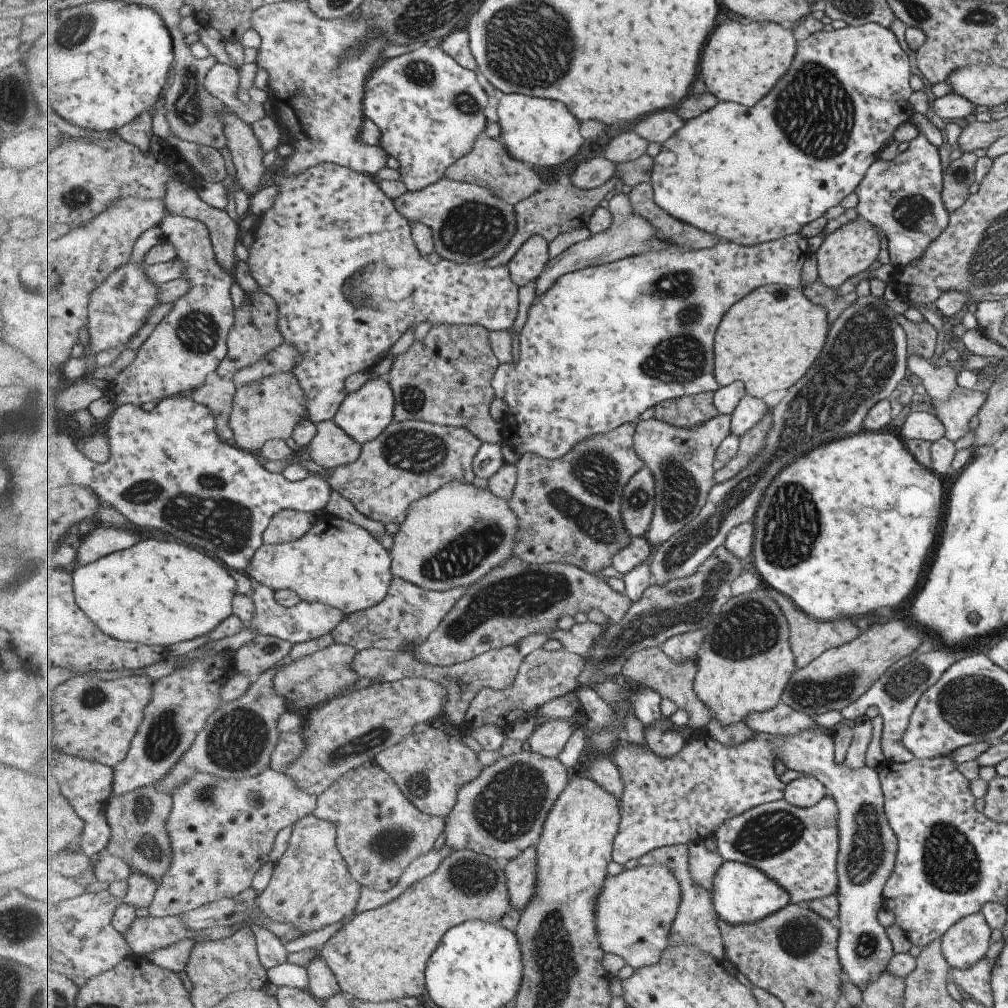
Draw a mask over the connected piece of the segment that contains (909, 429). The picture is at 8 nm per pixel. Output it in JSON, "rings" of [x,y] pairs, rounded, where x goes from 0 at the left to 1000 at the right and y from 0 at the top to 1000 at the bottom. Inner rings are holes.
{"rings":[[[905,409],[897,414],[893,435],[914,436],[925,439],[937,433],[937,425],[932,416],[920,409]]]}

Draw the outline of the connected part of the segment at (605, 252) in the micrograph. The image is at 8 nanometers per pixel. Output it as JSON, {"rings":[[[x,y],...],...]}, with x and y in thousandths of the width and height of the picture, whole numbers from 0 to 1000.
{"rings":[[[616,191],[604,196],[602,207],[606,210],[608,216],[605,225],[595,231],[588,231],[587,235],[563,246],[560,251],[557,251],[556,255],[547,256],[540,270],[533,276],[534,294],[541,292],[560,272],[569,271],[582,265],[595,265],[618,257],[641,253],[650,246],[670,244],[670,242],[666,242],[666,240],[657,237],[653,233],[653,226],[650,226],[647,220],[629,209],[626,193]]]}

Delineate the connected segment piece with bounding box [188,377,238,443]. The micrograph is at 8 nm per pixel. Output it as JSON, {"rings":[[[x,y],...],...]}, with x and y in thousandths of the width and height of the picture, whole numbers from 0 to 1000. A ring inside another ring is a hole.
{"rings":[[[210,375],[187,393],[196,400],[206,403],[213,412],[214,427],[223,438],[232,437],[232,429],[228,422],[228,413],[232,404],[232,395],[236,387],[230,375]]]}

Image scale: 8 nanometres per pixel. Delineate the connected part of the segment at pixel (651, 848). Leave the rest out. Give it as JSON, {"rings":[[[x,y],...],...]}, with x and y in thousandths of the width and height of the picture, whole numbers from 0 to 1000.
{"rings":[[[799,723],[797,727],[790,729],[766,729],[758,726],[750,726],[748,731],[742,732],[739,736],[729,740],[721,740],[711,733],[708,733],[704,728],[702,730],[689,730],[685,734],[680,735],[679,742],[672,747],[670,751],[657,751],[653,749],[644,739],[627,739],[626,735],[622,732],[615,736],[615,743],[611,744],[611,747],[607,748],[607,753],[611,756],[614,761],[616,768],[619,772],[619,790],[617,792],[617,814],[615,817],[615,825],[612,826],[611,835],[609,838],[608,854],[614,857],[622,857],[624,853],[628,851],[636,851],[640,849],[642,845],[649,846],[650,843],[656,840],[667,840],[670,838],[682,839],[682,837],[689,834],[691,836],[697,835],[702,829],[709,828],[714,822],[715,818],[719,817],[719,814],[725,813],[726,812],[732,811],[737,807],[740,807],[746,802],[752,801],[753,799],[759,797],[766,797],[775,793],[779,793],[780,778],[775,776],[775,768],[771,766],[771,757],[779,758],[781,764],[797,766],[800,769],[810,772],[813,777],[815,777],[820,782],[820,788],[826,788],[826,792],[830,792],[829,800],[834,800],[834,804],[831,804],[830,815],[834,815],[834,851],[829,853],[829,866],[830,871],[834,871],[834,883],[831,883],[828,887],[831,893],[831,909],[830,915],[833,919],[833,931],[831,932],[830,946],[833,951],[835,962],[838,965],[839,973],[846,976],[854,982],[862,973],[870,970],[876,963],[879,962],[882,951],[886,948],[886,943],[884,942],[884,936],[876,924],[877,921],[874,920],[868,908],[870,903],[876,899],[876,890],[874,884],[876,883],[876,878],[880,873],[880,870],[885,866],[885,861],[887,858],[887,849],[890,845],[889,831],[887,830],[886,824],[882,819],[881,813],[879,813],[877,807],[877,790],[875,789],[875,784],[873,783],[873,778],[871,775],[871,768],[868,764],[864,764],[858,760],[858,762],[850,763],[845,765],[837,759],[828,758],[826,756],[826,732],[822,725],[810,725],[809,723]]]}

